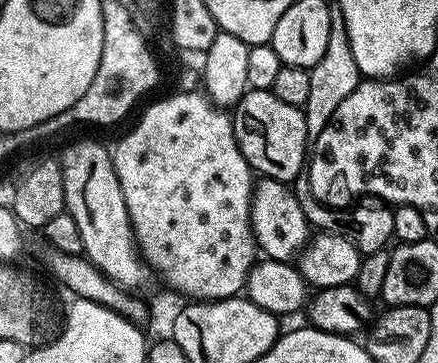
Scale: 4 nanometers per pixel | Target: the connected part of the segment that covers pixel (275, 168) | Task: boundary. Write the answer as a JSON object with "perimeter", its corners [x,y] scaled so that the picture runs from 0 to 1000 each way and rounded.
{"perimeter":[[[568,245],[557,270],[527,303],[525,320],[543,405],[566,444],[566,457],[594,488],[667,504],[696,474],[699,435],[708,421],[708,358],[699,350],[687,292],[644,284],[644,273],[635,273],[635,262],[626,262],[619,245]]]}

